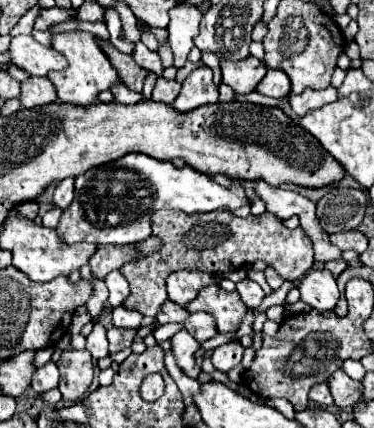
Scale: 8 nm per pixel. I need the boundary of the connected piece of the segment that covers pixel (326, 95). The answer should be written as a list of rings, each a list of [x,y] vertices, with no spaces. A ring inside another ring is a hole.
[[[330,85],[330,87],[320,89],[320,91],[316,91],[316,89],[306,89],[306,91],[302,91],[300,95],[290,93],[290,95],[288,95],[288,103],[290,103],[292,111],[302,117],[302,115],[306,115],[310,109],[318,109],[318,107],[322,107],[322,105],[326,105],[326,103],[336,101],[336,97],[338,97],[338,95],[336,95],[336,89]]]

